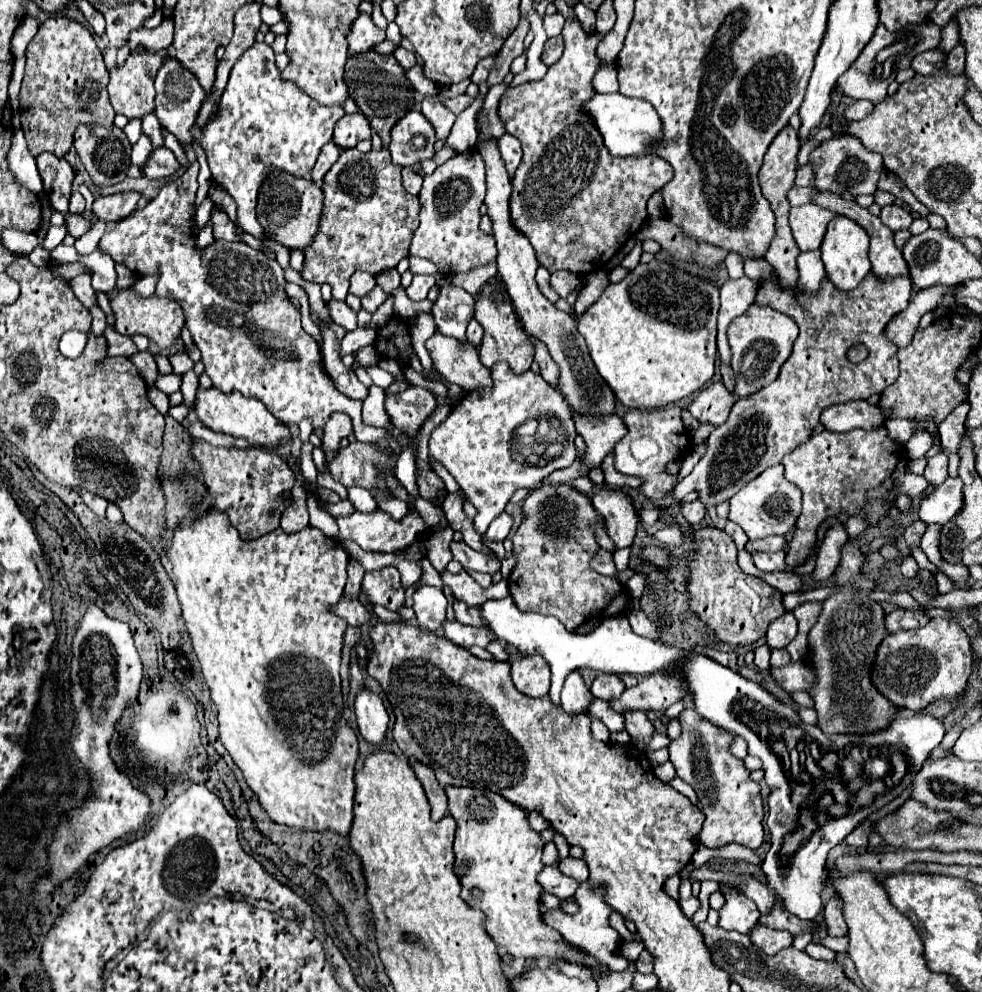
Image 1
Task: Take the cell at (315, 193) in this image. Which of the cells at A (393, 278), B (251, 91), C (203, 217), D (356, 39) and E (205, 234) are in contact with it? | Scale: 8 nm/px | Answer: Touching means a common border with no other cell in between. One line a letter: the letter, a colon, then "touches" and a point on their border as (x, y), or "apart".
A: apart
B: touches (258, 192)
C: apart
D: apart
E: apart

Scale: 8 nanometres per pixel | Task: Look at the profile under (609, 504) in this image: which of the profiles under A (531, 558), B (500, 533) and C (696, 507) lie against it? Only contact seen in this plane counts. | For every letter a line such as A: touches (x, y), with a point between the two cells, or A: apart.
A: touches (597, 511)
B: apart
C: apart

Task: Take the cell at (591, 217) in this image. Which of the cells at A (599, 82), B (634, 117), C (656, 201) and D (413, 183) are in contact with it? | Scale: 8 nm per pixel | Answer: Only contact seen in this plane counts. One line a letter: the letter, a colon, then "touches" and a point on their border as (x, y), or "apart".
A: touches (591, 78)
B: touches (599, 133)
C: touches (648, 200)
D: apart

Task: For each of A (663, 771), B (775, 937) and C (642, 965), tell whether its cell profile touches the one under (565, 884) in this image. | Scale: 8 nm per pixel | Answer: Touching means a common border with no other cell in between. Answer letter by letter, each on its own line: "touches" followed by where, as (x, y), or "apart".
A: apart
B: apart
C: apart

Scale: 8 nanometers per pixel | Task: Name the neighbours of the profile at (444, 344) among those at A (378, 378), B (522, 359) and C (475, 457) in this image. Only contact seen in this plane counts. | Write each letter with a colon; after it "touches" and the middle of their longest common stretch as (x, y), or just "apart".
A: apart
B: touches (481, 361)
C: touches (484, 386)

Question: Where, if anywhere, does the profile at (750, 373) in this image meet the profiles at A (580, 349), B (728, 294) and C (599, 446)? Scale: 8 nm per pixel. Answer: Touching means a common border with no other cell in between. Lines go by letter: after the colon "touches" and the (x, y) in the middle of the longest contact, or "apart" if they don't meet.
A: apart
B: touches (726, 331)
C: apart

